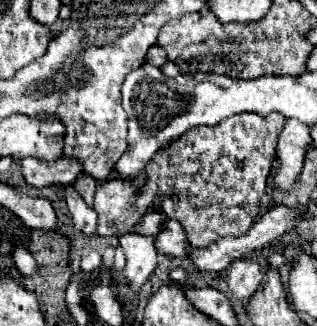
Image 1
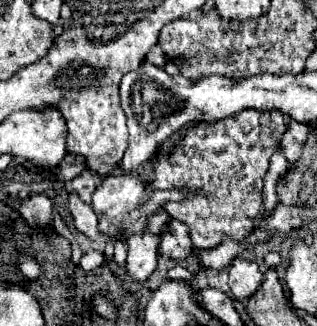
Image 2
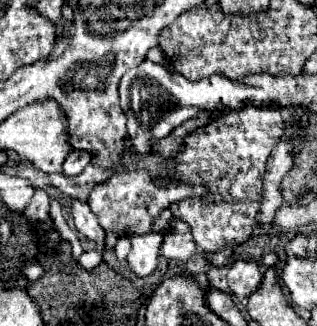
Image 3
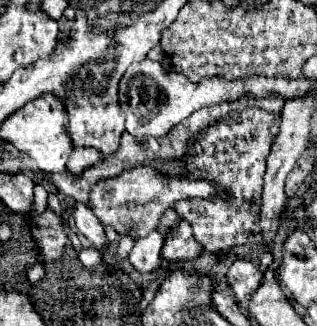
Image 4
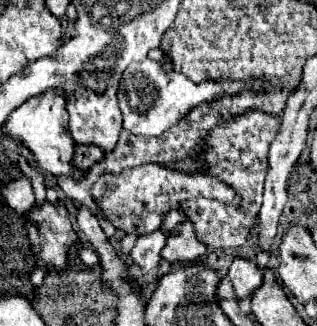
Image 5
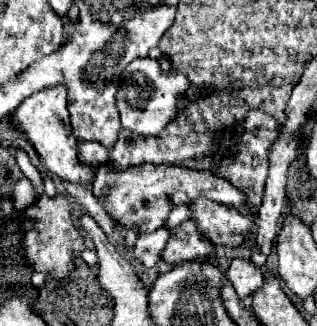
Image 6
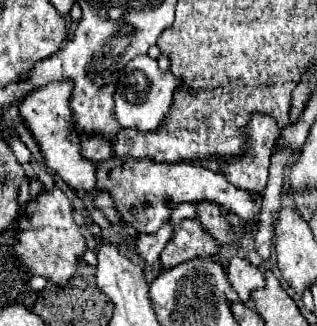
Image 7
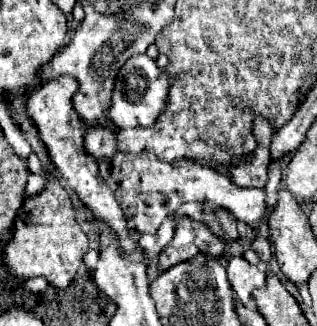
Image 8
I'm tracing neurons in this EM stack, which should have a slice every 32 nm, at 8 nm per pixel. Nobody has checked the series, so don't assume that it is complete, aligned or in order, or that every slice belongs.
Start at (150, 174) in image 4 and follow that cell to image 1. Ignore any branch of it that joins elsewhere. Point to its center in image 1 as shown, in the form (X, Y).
(113, 202)

